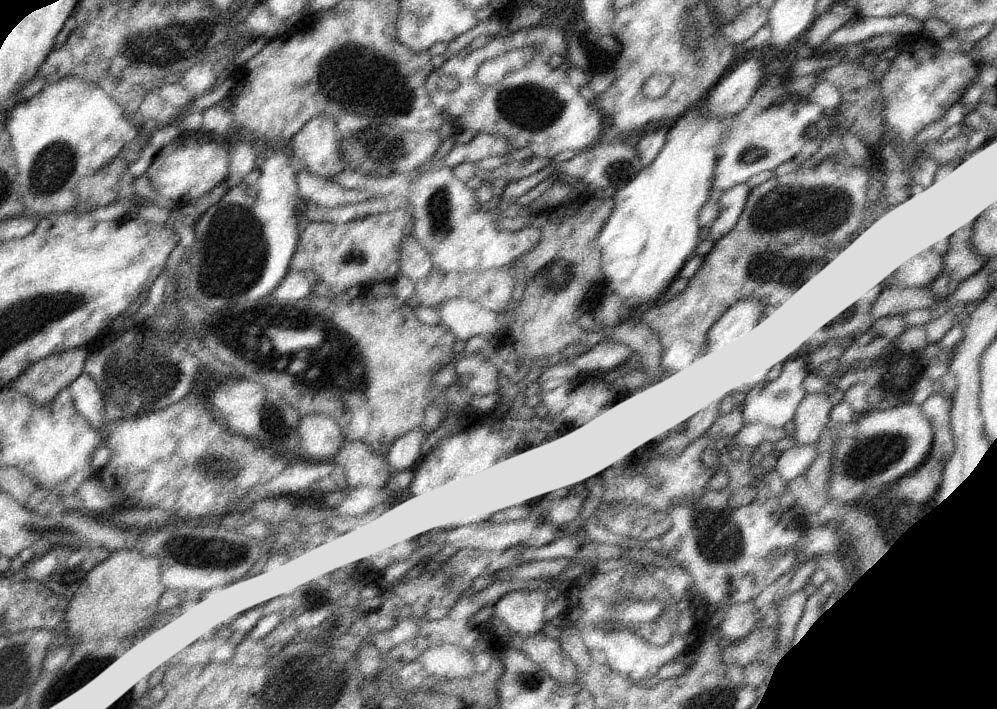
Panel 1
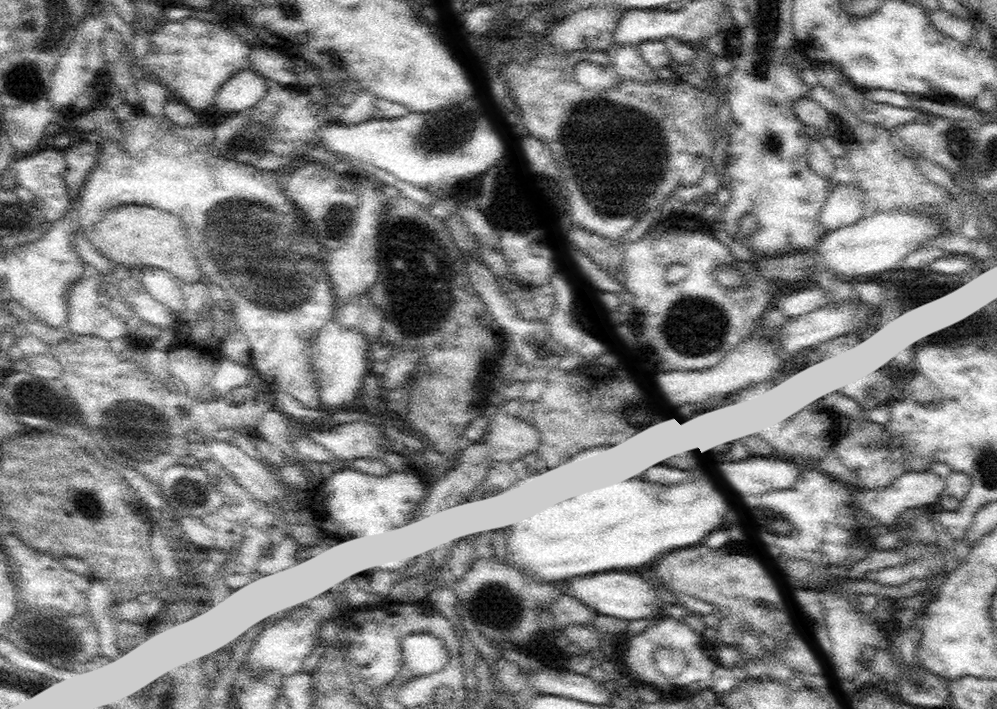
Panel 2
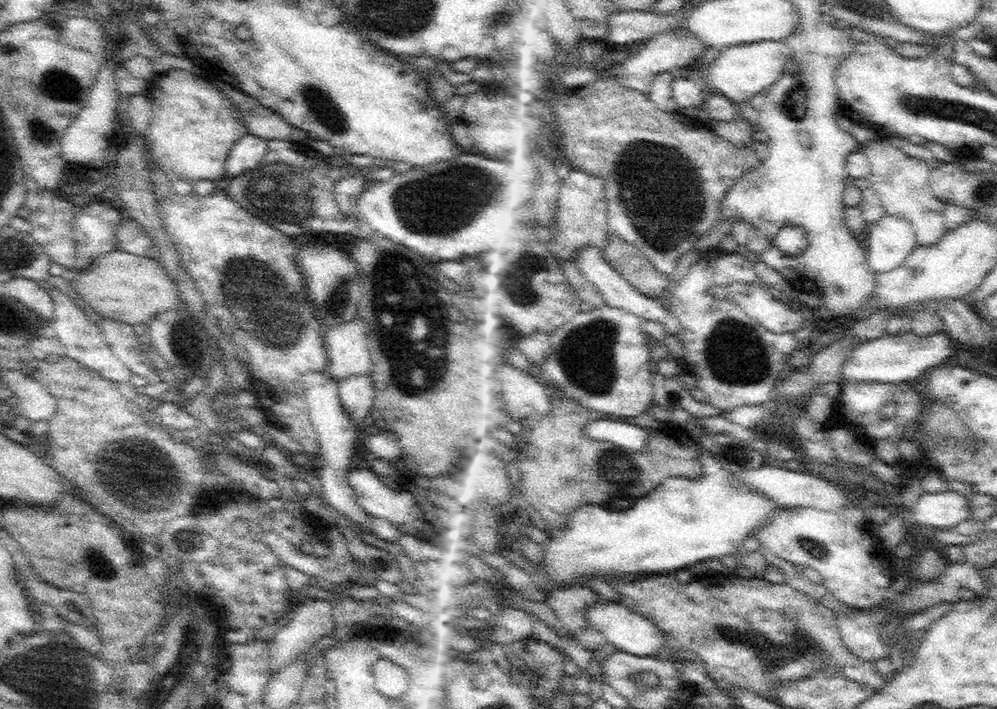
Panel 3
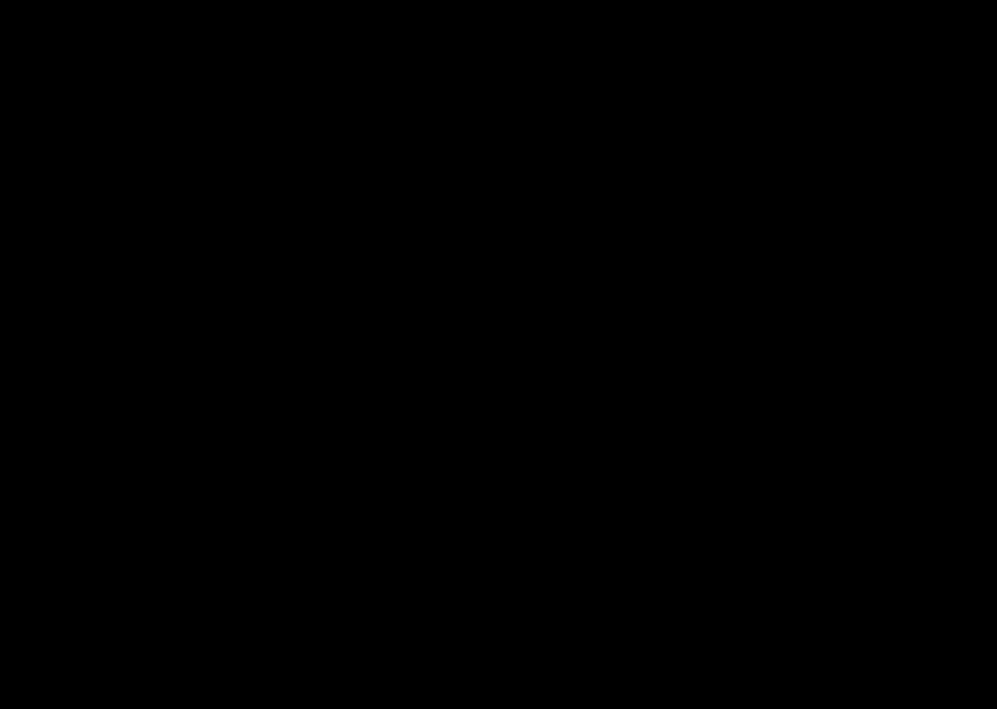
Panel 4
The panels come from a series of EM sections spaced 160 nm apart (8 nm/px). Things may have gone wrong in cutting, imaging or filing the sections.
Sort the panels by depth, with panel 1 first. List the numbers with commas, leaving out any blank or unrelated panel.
1, 3, 2

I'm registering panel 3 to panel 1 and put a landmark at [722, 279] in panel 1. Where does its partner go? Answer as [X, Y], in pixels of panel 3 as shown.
[698, 602]

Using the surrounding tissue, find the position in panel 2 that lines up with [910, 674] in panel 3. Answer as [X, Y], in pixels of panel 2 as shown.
[901, 651]

